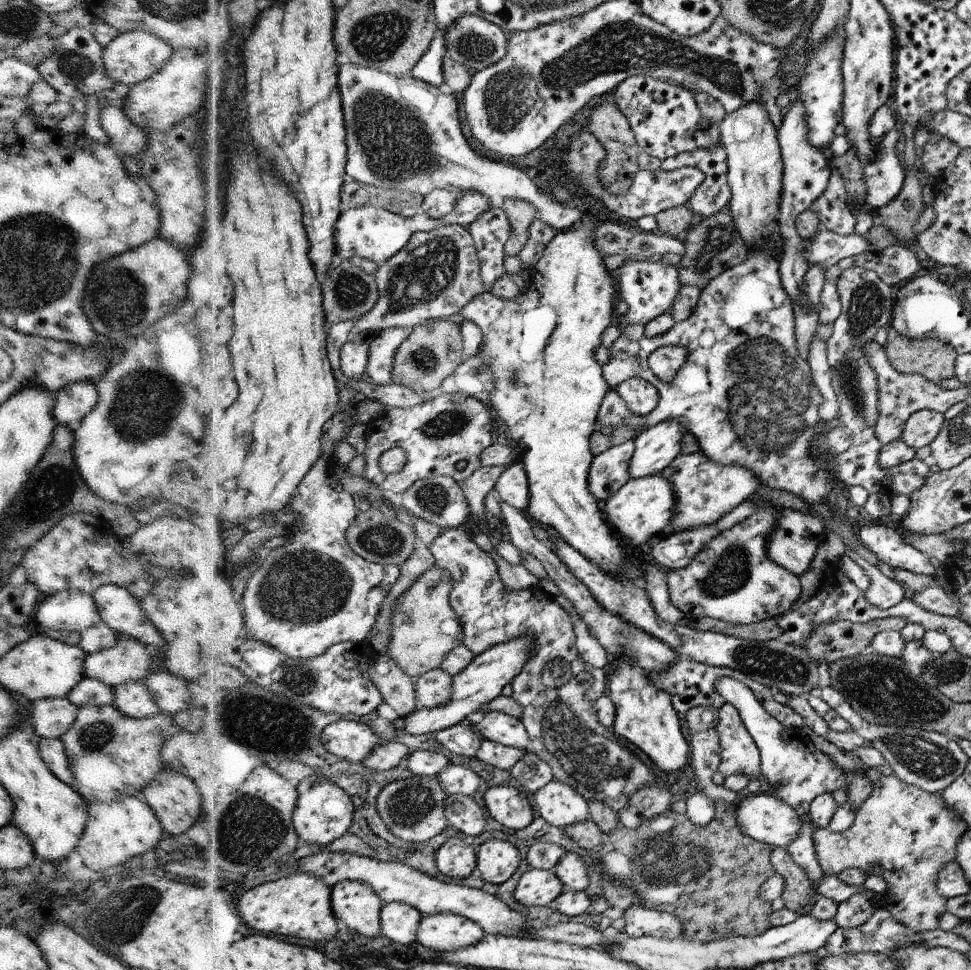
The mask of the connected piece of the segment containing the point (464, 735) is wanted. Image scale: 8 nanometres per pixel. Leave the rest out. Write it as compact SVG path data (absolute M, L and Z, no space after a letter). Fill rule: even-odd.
M458 723L456 726L440 731L437 740L455 754L472 758L477 756L483 738L471 725Z

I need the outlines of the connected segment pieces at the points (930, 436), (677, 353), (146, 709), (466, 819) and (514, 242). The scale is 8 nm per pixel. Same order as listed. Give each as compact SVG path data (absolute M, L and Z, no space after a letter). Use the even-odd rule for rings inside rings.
M930 409L916 411L904 427L901 439L914 450L928 447L943 430L946 417Z
M668 345L659 348L650 356L650 367L661 381L670 383L687 362L688 355L689 350L686 347Z
M143 680L116 685L113 688L113 693L112 706L123 715L141 719L160 712Z
M464 795L458 796L456 802L460 802L464 806L464 812L452 810L452 804L450 804L450 806L447 806L446 814L456 830L475 837L486 831L486 818L484 818L480 806L472 798Z
M505 198L501 207L511 226L511 235L504 247L505 254L516 256L530 241L529 226L538 214L537 208L531 202L519 198Z

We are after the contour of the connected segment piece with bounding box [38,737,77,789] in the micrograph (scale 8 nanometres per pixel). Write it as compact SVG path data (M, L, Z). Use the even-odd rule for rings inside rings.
M41 737L38 748L40 758L44 761L48 770L58 780L64 781L64 784L74 789L77 780L70 770L64 743L60 739Z

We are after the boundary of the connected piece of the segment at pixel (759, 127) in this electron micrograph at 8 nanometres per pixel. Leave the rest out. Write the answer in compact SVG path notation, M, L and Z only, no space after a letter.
M755 101L726 114L719 124L720 142L727 151L730 172L730 214L748 249L765 247L783 259L785 240L779 231L779 210L783 192L783 155L779 133L771 123L763 101Z

